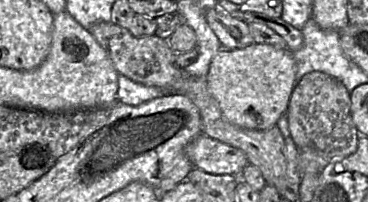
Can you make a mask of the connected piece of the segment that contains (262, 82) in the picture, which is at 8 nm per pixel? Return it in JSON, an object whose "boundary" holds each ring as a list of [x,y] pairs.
{"boundary":[[[254,43],[243,49],[221,49],[212,59],[205,78],[224,118],[248,130],[266,130],[286,115],[295,87],[296,62],[290,50]]]}

